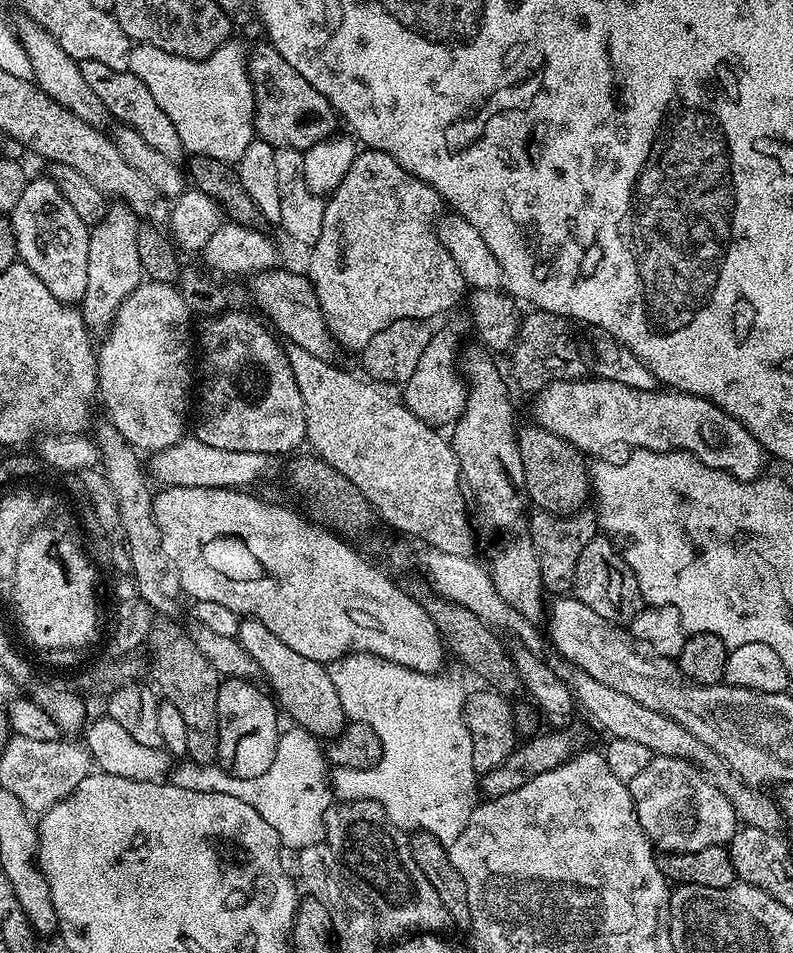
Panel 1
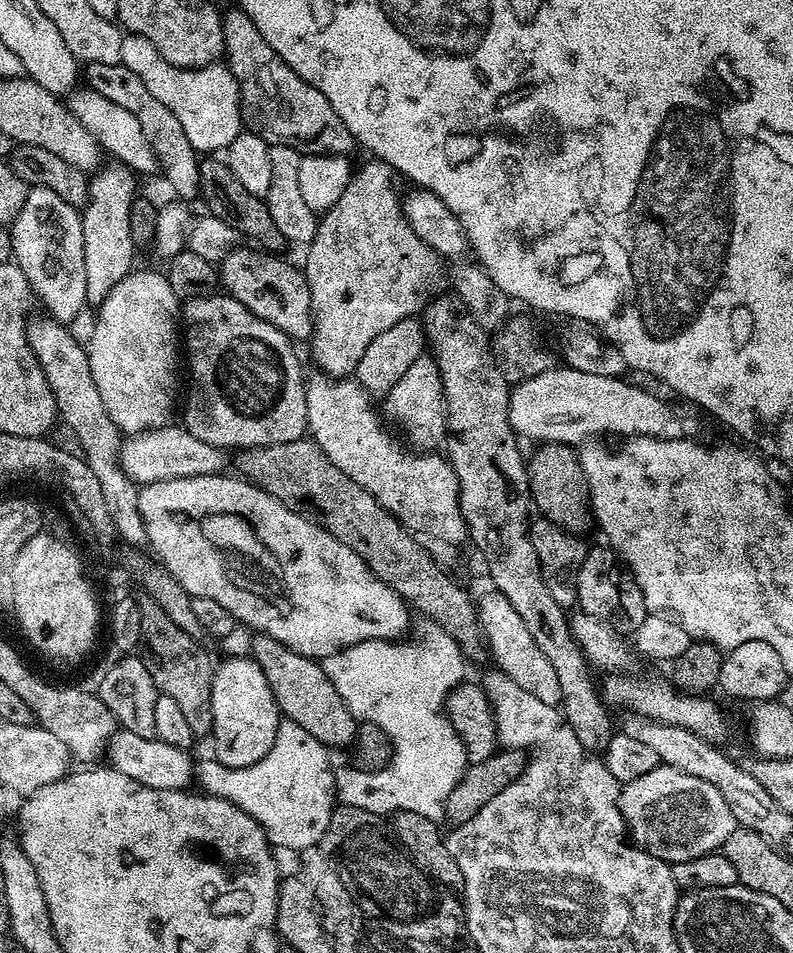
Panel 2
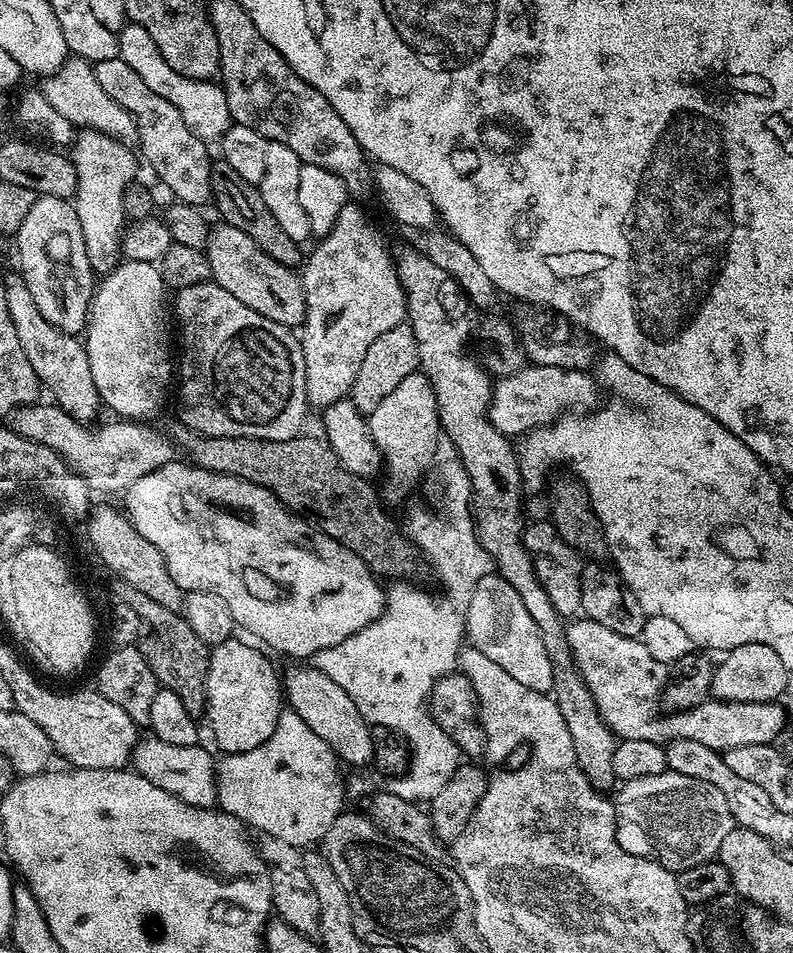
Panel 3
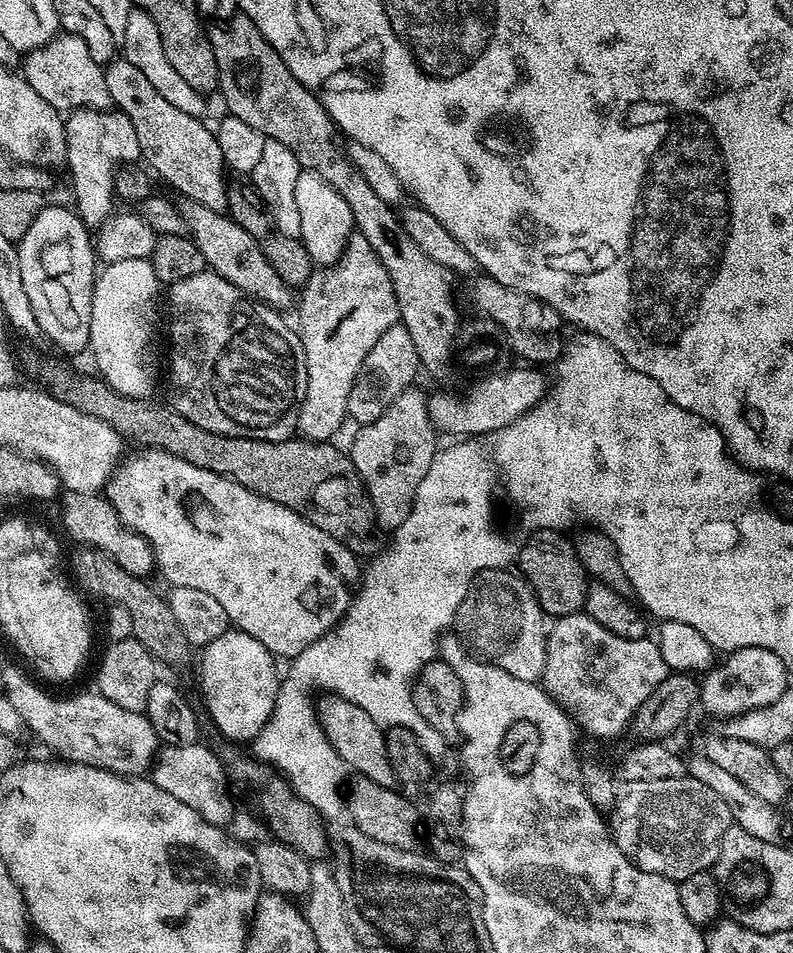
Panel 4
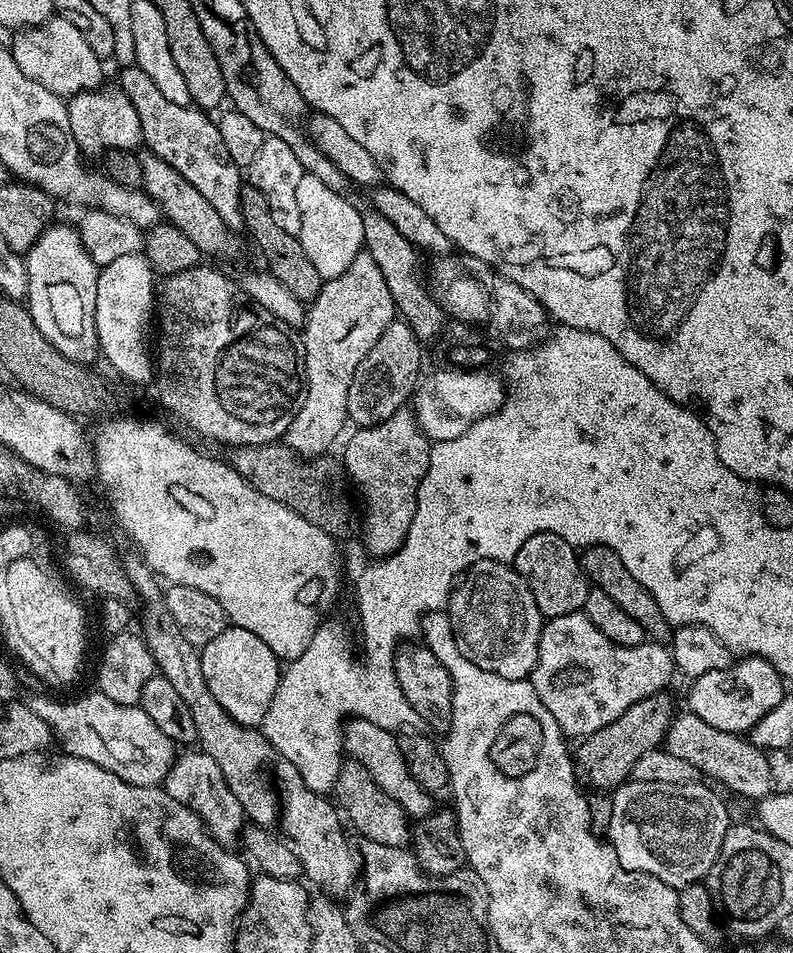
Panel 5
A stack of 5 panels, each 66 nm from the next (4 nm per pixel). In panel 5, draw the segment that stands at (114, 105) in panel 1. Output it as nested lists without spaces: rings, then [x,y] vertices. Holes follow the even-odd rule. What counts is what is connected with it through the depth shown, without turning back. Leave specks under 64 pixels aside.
[[[124,66],[119,71],[118,87],[126,94],[126,98],[130,98],[130,102],[134,102],[134,110],[138,110],[138,122],[142,122],[143,147],[151,155],[162,157],[170,166],[181,170],[192,168],[191,175],[200,176],[198,187],[202,194],[206,194],[210,206],[218,210],[222,222],[226,222],[230,229],[243,229],[240,205],[242,168],[232,161],[230,153],[226,151],[219,123],[215,119],[211,120],[207,111],[195,106],[178,106],[178,102],[162,98],[158,86],[154,86],[154,81],[141,68]]]

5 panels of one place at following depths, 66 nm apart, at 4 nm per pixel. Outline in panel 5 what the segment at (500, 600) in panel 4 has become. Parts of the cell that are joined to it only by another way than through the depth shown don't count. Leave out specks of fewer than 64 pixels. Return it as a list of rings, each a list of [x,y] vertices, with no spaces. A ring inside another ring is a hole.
[[[479,560],[453,587],[446,611],[462,654],[482,670],[525,680],[536,665],[544,617],[525,580],[508,564]]]

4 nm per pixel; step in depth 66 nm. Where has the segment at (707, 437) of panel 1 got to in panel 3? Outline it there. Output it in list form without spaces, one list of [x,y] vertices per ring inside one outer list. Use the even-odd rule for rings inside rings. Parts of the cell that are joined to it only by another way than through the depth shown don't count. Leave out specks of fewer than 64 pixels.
[[[529,363],[509,376],[501,375],[492,389],[488,421],[504,436],[520,438],[534,428],[546,428],[569,410],[592,410],[597,407],[595,379],[588,372],[566,370],[558,366]]]

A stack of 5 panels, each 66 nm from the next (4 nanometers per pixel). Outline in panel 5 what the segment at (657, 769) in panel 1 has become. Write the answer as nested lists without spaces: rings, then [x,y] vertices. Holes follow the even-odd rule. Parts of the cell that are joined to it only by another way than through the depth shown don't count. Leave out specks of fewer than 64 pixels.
[[[629,779],[611,793],[613,813],[606,839],[618,854],[618,862],[631,872],[645,872],[658,878],[677,890],[688,884],[701,883],[707,877],[718,850],[722,848],[722,838],[726,838],[730,827],[728,808],[724,800],[707,783],[671,784],[670,782],[638,782]]]

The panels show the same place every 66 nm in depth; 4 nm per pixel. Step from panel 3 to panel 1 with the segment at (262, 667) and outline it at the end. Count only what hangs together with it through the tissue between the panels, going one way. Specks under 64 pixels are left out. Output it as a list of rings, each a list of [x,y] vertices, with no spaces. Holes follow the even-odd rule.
[[[225,679],[218,690],[216,760],[220,767],[228,775],[239,780],[258,778],[258,774],[266,774],[278,750],[282,731],[279,719],[281,720],[281,717],[278,715],[275,699],[259,683],[250,680]]]

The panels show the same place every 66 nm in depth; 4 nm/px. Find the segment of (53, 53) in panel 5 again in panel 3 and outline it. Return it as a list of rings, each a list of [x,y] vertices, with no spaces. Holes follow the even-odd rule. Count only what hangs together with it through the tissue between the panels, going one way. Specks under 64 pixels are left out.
[[[72,56],[65,60],[63,66],[50,76],[43,77],[42,91],[46,102],[62,114],[62,118],[69,120],[77,129],[93,128],[95,132],[101,132],[112,136],[122,144],[131,145],[136,140],[136,120],[94,78],[94,67],[89,61],[80,56]]]

